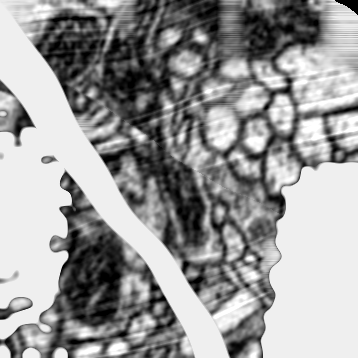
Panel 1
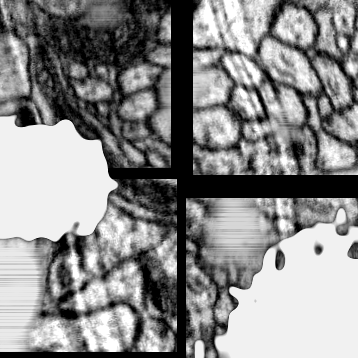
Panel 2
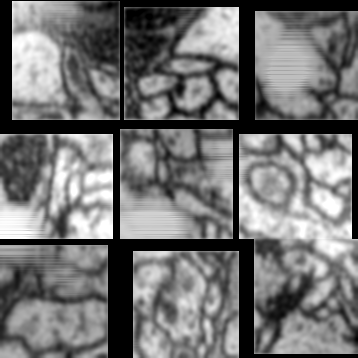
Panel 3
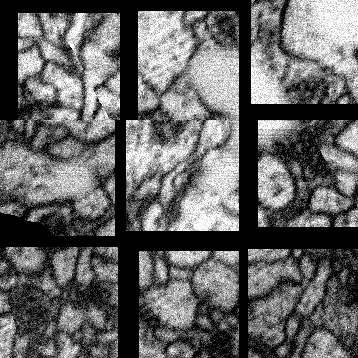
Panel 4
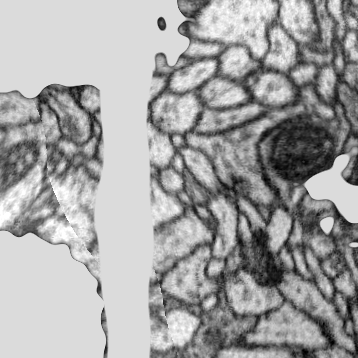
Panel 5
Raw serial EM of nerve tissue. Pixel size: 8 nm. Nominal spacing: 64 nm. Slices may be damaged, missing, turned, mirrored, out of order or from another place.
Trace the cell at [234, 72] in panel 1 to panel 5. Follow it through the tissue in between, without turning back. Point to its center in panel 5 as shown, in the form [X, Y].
[161, 64]

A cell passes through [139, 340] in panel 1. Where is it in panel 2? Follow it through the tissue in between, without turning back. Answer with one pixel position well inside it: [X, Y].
[223, 312]

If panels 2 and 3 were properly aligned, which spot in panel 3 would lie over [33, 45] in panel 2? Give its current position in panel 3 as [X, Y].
[66, 43]

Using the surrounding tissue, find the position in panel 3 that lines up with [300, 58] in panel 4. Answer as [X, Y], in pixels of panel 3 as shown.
[21, 109]

